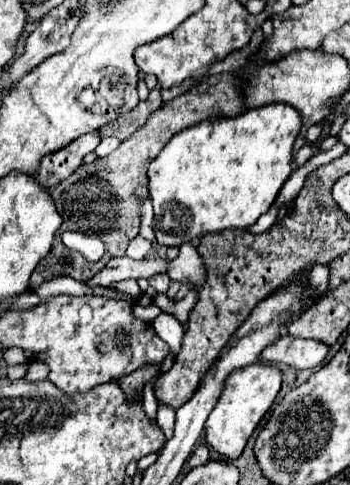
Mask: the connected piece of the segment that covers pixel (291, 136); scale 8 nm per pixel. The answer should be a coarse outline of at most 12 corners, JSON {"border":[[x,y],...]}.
{"border":[[285,103],[179,131],[149,165],[155,237],[245,229],[291,175]]}

